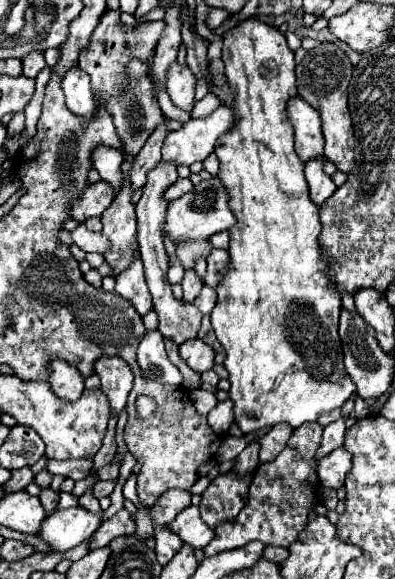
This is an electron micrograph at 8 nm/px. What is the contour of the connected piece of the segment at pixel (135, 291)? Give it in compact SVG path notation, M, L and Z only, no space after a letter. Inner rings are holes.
M137 253L131 261L131 265L121 271L117 275L117 285L115 285L115 293L129 299L133 303L133 307L137 309L137 313L143 317L153 309L151 303L151 295L145 283L145 271L143 271L143 263L139 259L141 255Z

